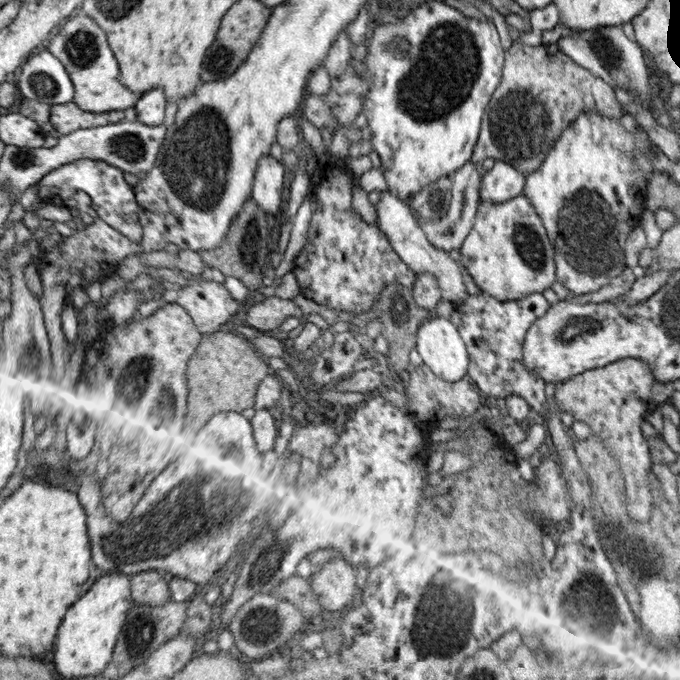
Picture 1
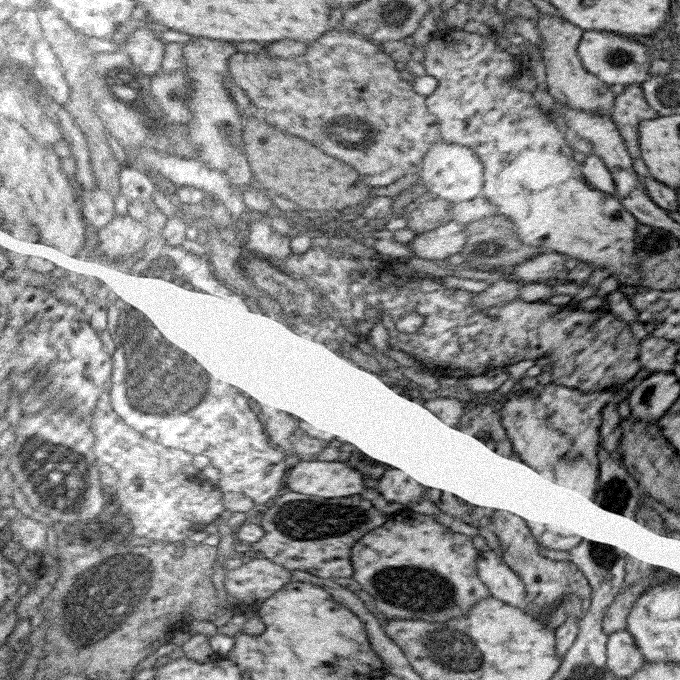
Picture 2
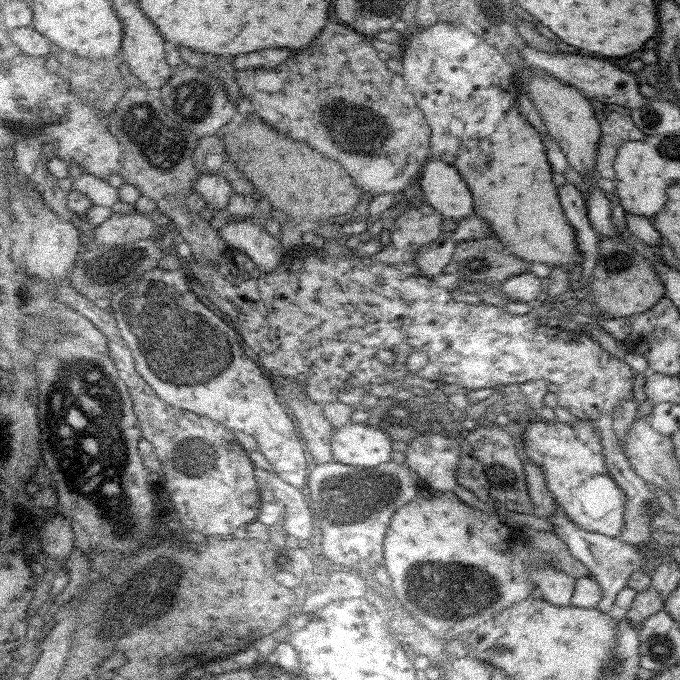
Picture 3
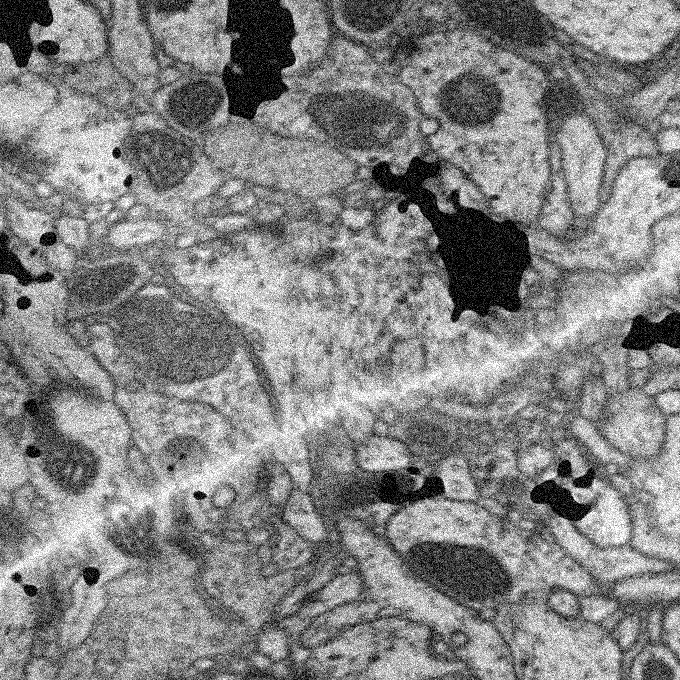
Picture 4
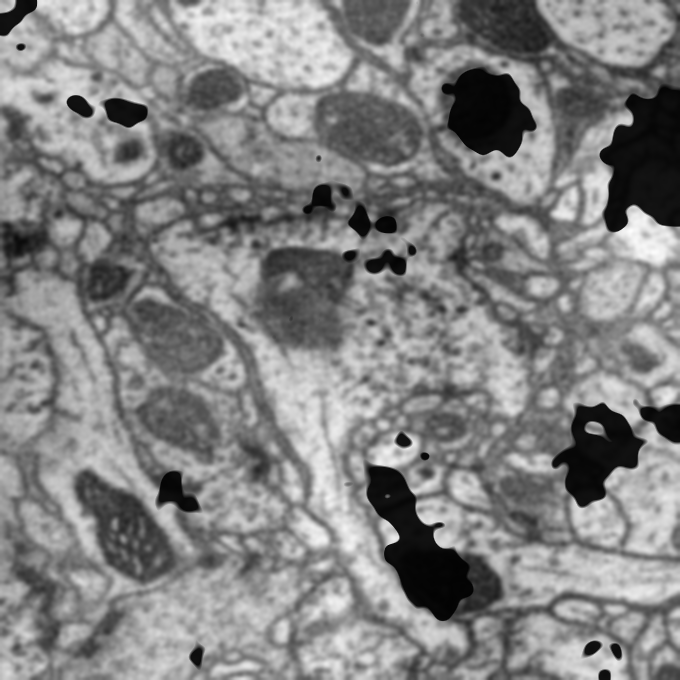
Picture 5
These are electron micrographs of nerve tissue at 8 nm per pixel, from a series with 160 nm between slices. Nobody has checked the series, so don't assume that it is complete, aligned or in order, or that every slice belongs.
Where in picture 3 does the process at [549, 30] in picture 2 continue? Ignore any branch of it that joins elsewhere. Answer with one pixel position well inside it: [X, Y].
[569, 114]

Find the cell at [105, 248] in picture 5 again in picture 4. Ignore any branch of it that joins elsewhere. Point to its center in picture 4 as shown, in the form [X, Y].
[73, 231]

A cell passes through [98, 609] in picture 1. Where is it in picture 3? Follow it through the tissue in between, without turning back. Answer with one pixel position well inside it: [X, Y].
[81, 21]

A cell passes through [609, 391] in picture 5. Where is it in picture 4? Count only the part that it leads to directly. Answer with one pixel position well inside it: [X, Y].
[636, 425]

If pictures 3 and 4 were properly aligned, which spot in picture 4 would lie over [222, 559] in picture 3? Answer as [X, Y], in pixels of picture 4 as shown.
[205, 557]

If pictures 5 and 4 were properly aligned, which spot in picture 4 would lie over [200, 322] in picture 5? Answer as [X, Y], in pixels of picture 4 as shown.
[203, 324]

